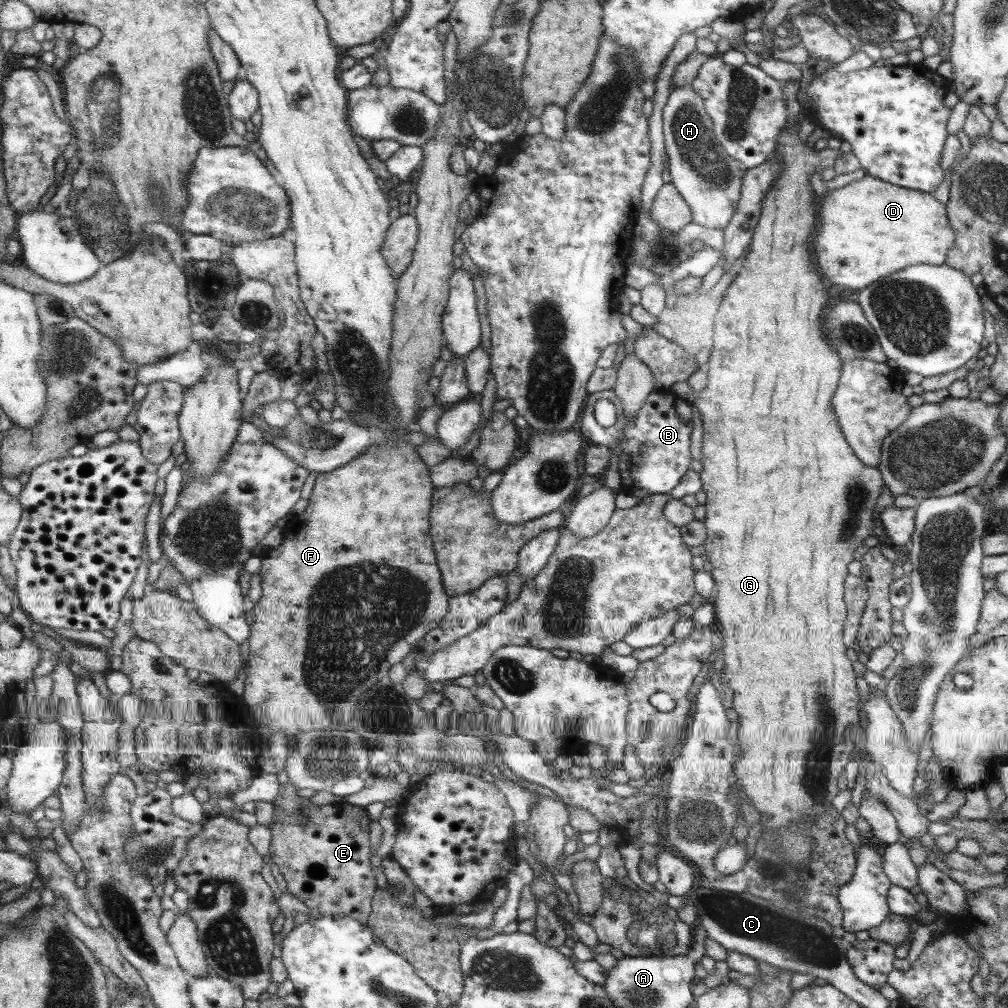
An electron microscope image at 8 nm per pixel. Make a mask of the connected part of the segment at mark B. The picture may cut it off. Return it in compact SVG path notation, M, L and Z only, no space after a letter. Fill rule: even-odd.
M611 389L592 393L583 406L581 430L583 438L597 446L606 446L613 456L617 456L617 468L621 479L620 492L644 499L654 494L669 494L677 486L681 476L689 470L689 434L691 434L692 405L675 396L669 389L651 392L636 412L634 421L628 421L621 408L619 398ZM605 399L618 407L618 415L613 426L603 428L593 418L595 400Z

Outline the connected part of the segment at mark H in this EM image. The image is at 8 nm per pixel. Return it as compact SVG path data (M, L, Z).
M690 84L676 87L667 95L666 103L662 108L664 154L668 158L667 170L670 174L670 183L690 208L692 222L709 229L725 229L730 224L730 218L738 209L740 191L742 190L742 176L746 169L730 155L725 154L725 151L718 145L712 131L713 123L706 113L703 103L703 99L691 90Z

